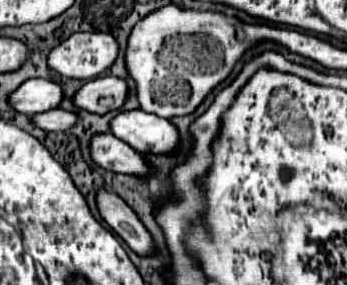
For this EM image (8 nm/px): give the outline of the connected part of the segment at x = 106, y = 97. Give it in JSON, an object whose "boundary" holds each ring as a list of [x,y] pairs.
{"boundary":[[[105,76],[85,82],[73,96],[73,104],[79,110],[105,114],[109,110],[121,108],[127,94],[127,84],[121,78]]]}

